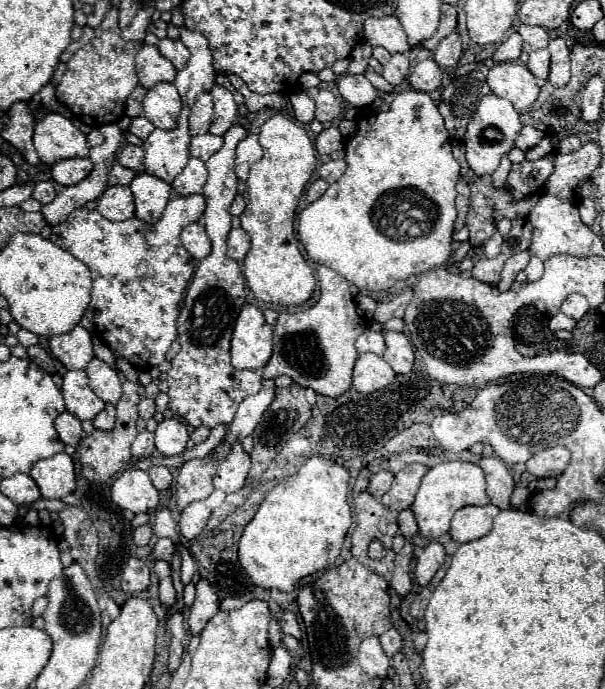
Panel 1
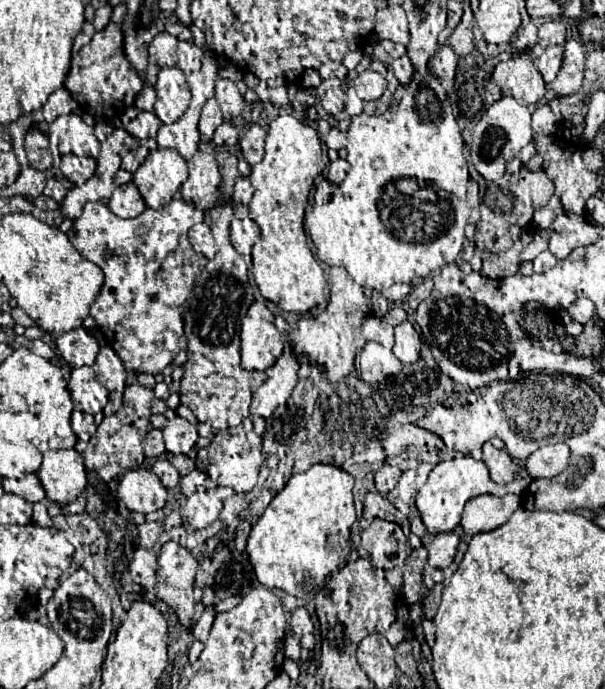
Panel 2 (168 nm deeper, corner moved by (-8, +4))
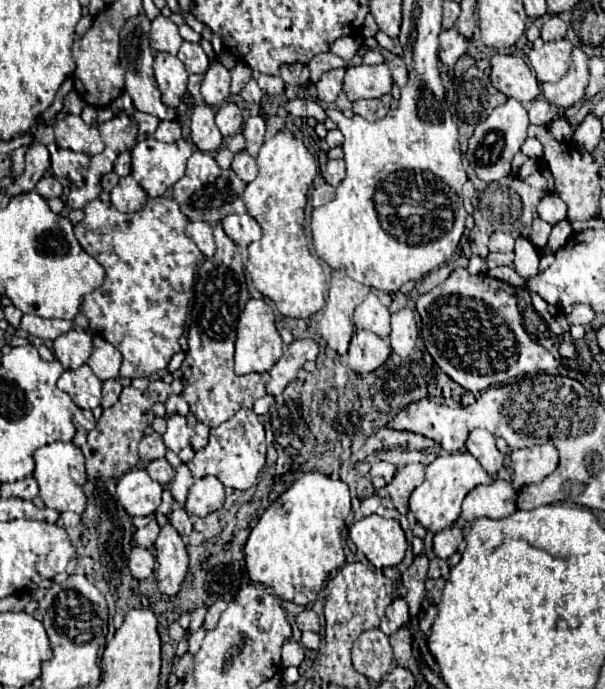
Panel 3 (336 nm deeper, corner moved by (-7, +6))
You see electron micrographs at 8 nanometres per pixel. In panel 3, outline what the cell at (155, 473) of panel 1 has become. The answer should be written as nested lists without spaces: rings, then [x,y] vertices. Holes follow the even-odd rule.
[[[158,458],[158,460],[152,460],[148,466],[146,466],[146,472],[156,480],[160,482],[162,486],[166,486],[172,478],[174,478],[174,468],[168,464],[166,458]]]

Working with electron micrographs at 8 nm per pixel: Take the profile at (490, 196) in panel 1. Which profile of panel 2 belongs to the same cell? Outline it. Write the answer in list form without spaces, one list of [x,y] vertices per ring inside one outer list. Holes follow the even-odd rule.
[[[519,170],[517,174],[509,174],[507,180],[501,182],[489,182],[487,190],[483,194],[479,212],[481,218],[475,224],[475,244],[479,250],[491,250],[495,238],[503,236],[509,232],[511,226],[525,226],[531,222],[533,210],[547,206],[549,198],[553,196],[553,184],[545,176],[545,172],[529,172],[529,170]]]

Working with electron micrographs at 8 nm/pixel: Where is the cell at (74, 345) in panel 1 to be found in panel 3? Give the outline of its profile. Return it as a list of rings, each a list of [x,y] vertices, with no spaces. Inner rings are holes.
[[[70,330],[54,340],[54,356],[70,370],[88,362],[92,354],[92,338],[82,330]]]

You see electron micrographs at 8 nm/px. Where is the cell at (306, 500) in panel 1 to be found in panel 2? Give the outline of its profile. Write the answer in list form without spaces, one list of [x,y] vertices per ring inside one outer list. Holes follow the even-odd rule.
[[[315,464],[307,472],[289,478],[287,486],[271,500],[265,514],[251,528],[251,534],[247,538],[249,560],[253,564],[257,580],[265,588],[269,590],[277,588],[283,590],[285,594],[301,598],[311,590],[315,590],[325,580],[327,574],[343,566],[345,558],[349,556],[349,526],[355,522],[351,488],[353,478],[345,470],[329,464]]]

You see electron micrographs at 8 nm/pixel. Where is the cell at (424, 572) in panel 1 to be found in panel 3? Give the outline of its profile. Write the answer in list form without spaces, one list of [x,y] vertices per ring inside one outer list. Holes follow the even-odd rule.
[[[458,526],[444,528],[434,534],[434,554],[446,560],[458,550],[460,542],[462,542],[462,530]]]

